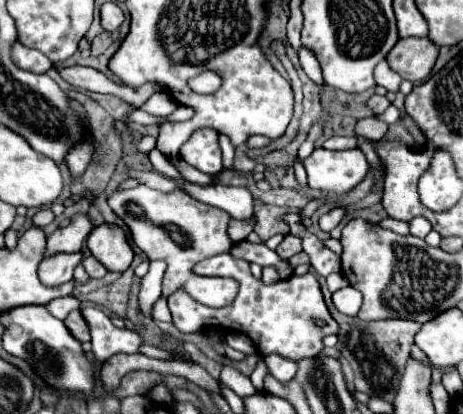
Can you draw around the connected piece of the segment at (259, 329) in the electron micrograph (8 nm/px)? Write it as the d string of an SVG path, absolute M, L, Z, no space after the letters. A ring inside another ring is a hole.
M217 254L213 258L203 260L193 268L195 274L201 276L231 276L241 284L241 290L233 304L225 308L207 308L199 302L195 302L185 290L177 290L167 298L169 310L171 310L172 322L185 334L197 332L201 328L223 328L223 330L237 330L247 334L257 350L267 354L281 354L291 360L303 360L303 358L315 358L321 354L323 338L329 334L339 332L339 324L331 318L327 304L321 294L319 280L315 274L307 272L303 276L289 276L287 280L279 280L273 284L265 284L249 272L249 262L233 258L231 254ZM321 318L321 320L317 320ZM313 320L317 326L325 328L313 328Z

